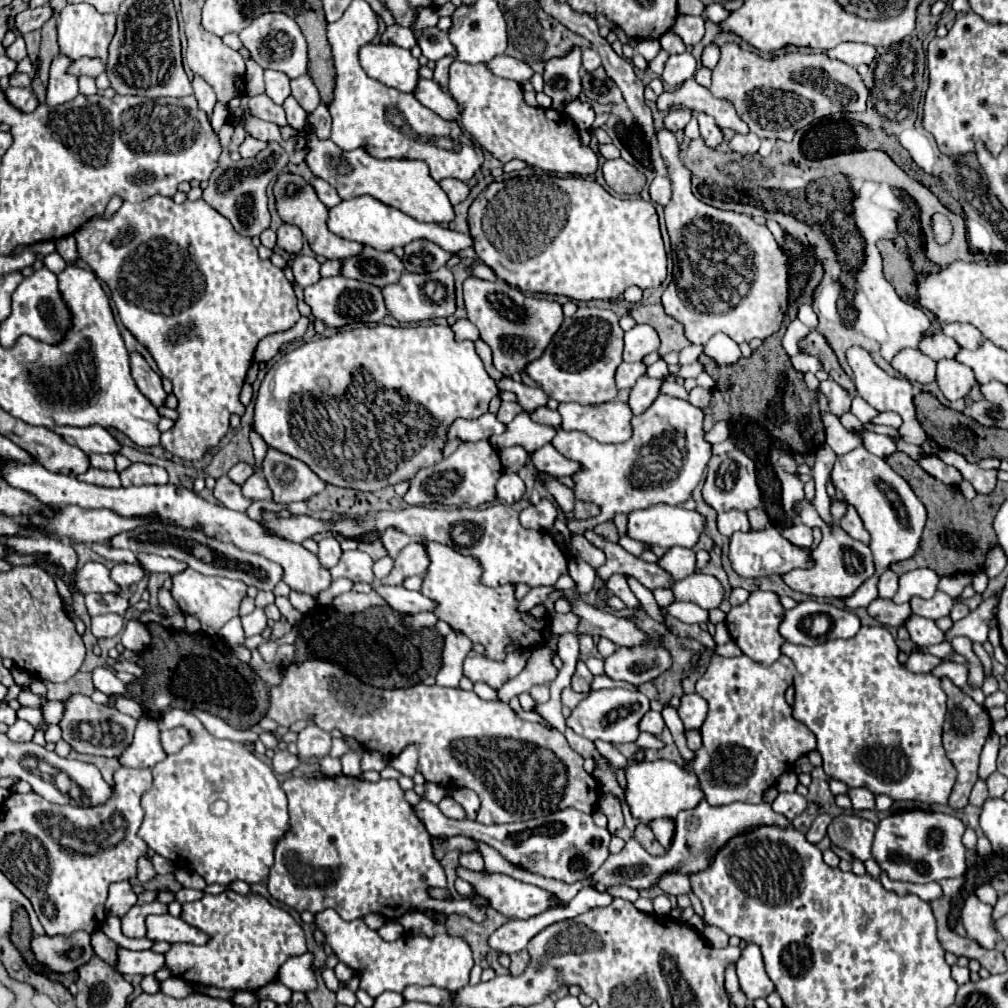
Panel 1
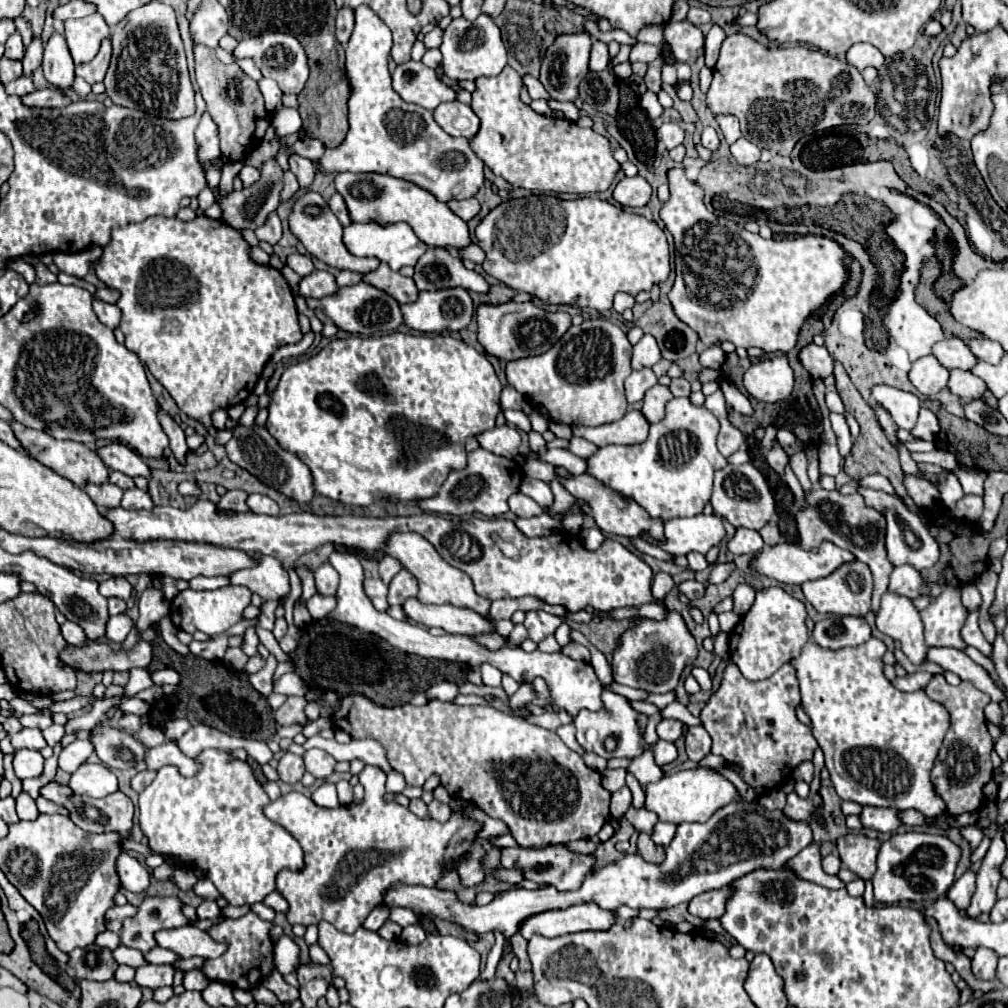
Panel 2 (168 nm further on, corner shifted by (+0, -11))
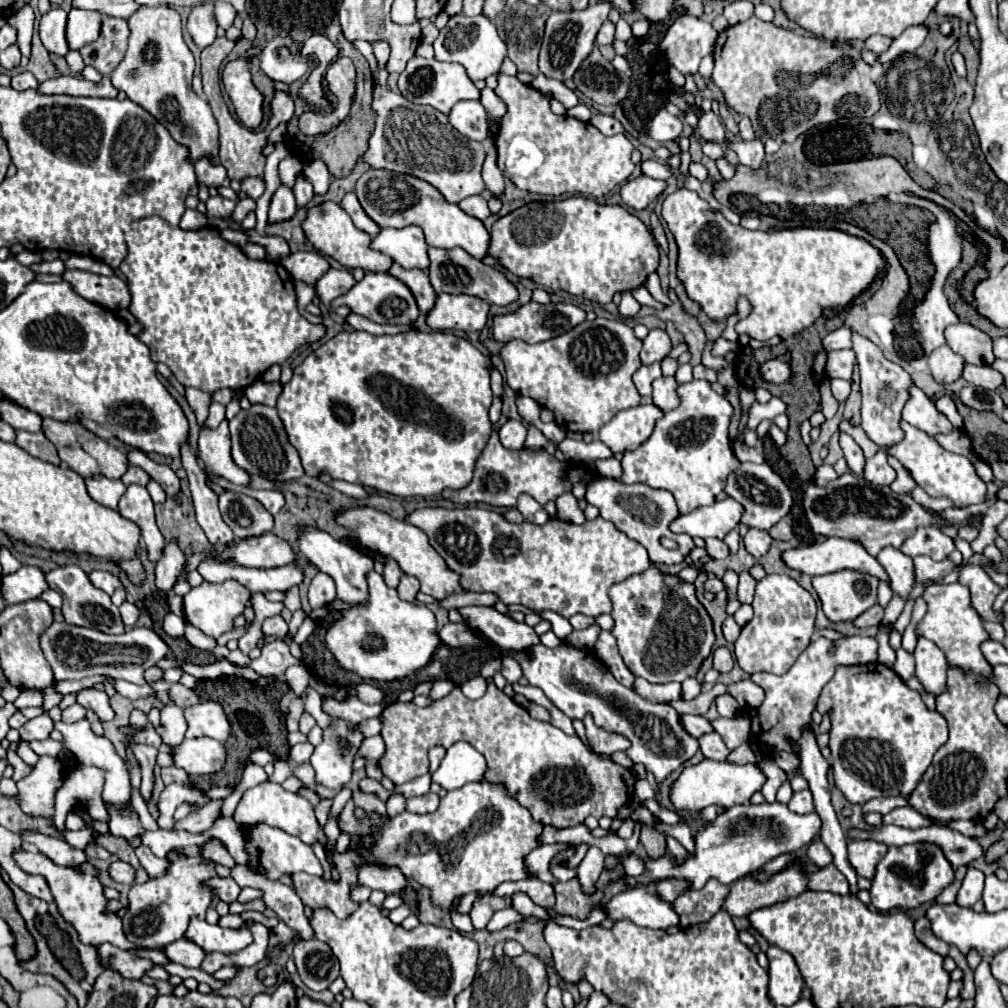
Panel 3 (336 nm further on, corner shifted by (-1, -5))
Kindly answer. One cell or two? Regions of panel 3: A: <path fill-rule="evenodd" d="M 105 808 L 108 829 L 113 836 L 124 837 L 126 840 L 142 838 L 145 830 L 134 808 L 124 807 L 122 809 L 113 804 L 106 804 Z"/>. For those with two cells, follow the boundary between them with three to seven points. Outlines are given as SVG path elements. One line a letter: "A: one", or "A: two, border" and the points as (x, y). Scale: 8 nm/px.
A: one

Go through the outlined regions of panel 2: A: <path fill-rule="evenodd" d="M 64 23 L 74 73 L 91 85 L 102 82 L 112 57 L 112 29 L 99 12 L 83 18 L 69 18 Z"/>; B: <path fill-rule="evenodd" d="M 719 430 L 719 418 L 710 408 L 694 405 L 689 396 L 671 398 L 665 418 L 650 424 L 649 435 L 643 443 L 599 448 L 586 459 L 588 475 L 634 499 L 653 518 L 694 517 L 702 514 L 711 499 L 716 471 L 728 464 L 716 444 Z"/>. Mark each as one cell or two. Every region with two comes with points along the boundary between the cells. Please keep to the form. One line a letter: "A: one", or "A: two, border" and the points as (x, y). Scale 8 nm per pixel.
A: two, border (109, 36), (100, 43), (98, 51), (90, 59), (74, 66)
B: one

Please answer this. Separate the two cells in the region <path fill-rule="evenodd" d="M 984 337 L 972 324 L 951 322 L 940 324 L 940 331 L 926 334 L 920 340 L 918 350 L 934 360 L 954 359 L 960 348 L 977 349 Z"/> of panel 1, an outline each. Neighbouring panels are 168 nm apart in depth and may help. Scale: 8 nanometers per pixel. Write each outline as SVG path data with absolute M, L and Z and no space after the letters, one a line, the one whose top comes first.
M951 322L940 324L939 333L944 336L950 336L960 348L966 348L967 350L977 349L984 341L981 332L972 324L967 323Z
M938 332L924 335L919 342L918 350L937 363L939 360L954 359L960 346L950 336L944 336Z

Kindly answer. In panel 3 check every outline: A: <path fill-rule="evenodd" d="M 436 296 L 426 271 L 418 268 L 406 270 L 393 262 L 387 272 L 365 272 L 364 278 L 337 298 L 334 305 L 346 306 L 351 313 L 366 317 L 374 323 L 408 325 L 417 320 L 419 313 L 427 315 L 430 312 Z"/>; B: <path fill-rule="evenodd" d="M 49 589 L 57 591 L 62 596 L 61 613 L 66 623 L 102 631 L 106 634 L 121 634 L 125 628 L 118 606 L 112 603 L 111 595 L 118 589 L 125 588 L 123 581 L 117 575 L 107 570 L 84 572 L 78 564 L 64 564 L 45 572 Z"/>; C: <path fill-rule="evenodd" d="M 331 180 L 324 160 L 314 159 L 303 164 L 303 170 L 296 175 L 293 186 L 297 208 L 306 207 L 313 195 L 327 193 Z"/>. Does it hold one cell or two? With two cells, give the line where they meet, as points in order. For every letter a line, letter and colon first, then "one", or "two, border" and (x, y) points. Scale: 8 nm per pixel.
A: two, border (386, 272), (401, 280), (407, 286), (417, 304), (419, 312)
B: two, border (89, 573), (87, 575), (89, 580), (109, 596)
C: two, border (303, 171), (309, 182), (315, 193)

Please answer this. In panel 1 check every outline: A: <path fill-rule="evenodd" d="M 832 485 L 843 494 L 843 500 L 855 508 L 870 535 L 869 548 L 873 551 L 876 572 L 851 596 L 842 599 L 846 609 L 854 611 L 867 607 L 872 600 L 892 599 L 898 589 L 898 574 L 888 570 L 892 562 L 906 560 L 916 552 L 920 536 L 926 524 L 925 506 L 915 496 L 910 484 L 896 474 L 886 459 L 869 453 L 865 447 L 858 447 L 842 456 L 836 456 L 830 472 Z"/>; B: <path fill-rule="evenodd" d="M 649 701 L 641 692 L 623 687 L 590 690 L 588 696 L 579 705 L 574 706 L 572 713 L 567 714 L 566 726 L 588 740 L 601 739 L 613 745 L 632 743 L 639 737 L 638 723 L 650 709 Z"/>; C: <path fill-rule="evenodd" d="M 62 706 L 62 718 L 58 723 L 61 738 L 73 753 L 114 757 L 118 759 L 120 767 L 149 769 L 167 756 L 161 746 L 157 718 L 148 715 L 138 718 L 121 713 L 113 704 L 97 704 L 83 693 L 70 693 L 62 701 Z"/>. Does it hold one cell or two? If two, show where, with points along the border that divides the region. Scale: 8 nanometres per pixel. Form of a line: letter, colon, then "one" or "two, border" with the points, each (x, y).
A: two, border (887, 569), (875, 581), (878, 596)
B: one
C: two, border (139, 718), (132, 740), (117, 756), (118, 758)

